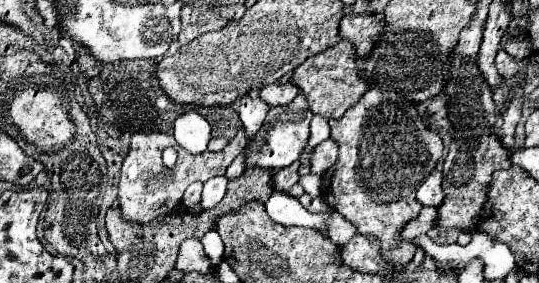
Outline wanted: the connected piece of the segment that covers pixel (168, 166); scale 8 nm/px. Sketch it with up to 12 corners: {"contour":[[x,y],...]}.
{"contour":[[135,133],[119,177],[123,219],[171,213],[195,181],[225,175],[247,145],[187,153],[167,133]]}

